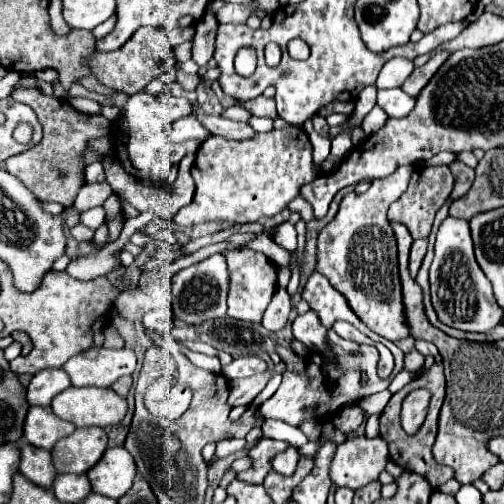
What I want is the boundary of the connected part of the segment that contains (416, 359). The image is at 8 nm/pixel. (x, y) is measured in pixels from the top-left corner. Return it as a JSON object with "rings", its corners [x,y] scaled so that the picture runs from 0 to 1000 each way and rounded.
{"rings":[[[815,694],[808,706],[804,706],[804,722],[800,722],[800,734],[812,734],[812,738],[819,738],[819,734],[827,734],[835,722],[839,722],[839,706],[827,698],[827,694]]]}

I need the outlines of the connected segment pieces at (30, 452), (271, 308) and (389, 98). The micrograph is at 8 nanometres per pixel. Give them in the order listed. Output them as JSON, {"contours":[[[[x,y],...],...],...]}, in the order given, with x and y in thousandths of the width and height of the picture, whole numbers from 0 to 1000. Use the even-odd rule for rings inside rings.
{"contours":[[[[46,881],[42,889],[38,937],[81,968],[101,968],[113,944],[113,933],[105,929],[105,917],[101,917],[101,897],[65,889],[62,881]]],[[[550,571],[538,603],[530,607],[530,615],[522,623],[522,647],[530,655],[538,655],[538,659],[558,655],[569,643],[573,619],[577,619],[577,595],[573,595],[569,575],[565,571]]],[[[780,175],[780,179],[752,179],[748,190],[748,206],[776,230],[776,234],[804,234],[819,210],[823,210],[823,194],[804,187],[796,175]]]]}

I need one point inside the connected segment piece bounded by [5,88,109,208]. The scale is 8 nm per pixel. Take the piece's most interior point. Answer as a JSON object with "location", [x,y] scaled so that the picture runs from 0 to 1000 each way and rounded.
{"location":[107,337]}

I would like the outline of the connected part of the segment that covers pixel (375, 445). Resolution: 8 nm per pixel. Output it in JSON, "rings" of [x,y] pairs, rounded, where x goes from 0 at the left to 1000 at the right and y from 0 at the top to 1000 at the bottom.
{"rings":[[[688,869],[669,889],[657,921],[657,948],[669,964],[720,968],[748,952],[752,937],[774,915],[770,881],[756,869]]]}

